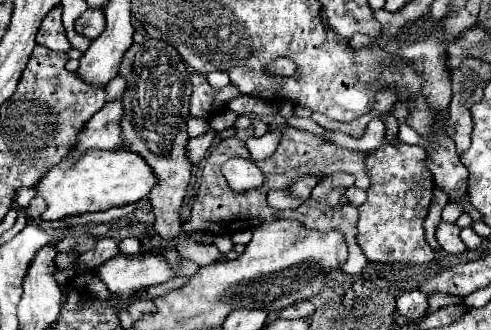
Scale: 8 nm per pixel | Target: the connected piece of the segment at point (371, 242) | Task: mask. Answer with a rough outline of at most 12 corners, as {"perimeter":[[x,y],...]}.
{"perimeter":[[383,143],[357,243],[375,263],[429,263],[425,151]]}

